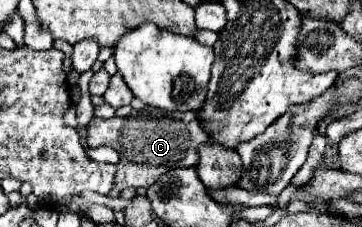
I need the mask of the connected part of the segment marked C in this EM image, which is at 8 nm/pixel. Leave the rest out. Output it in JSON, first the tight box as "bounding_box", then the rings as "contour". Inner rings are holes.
{"bounding_box":[88,111,210,187],"contour":[[[146,111],[138,117],[112,117],[92,119],[88,125],[88,147],[110,145],[120,153],[120,165],[116,173],[116,187],[150,187],[160,175],[176,167],[196,167],[198,147],[204,145],[210,135],[200,127],[196,113],[186,113],[186,121],[176,119],[152,119]],[[126,165],[126,167],[124,167]],[[128,165],[138,167],[128,167]]]}

